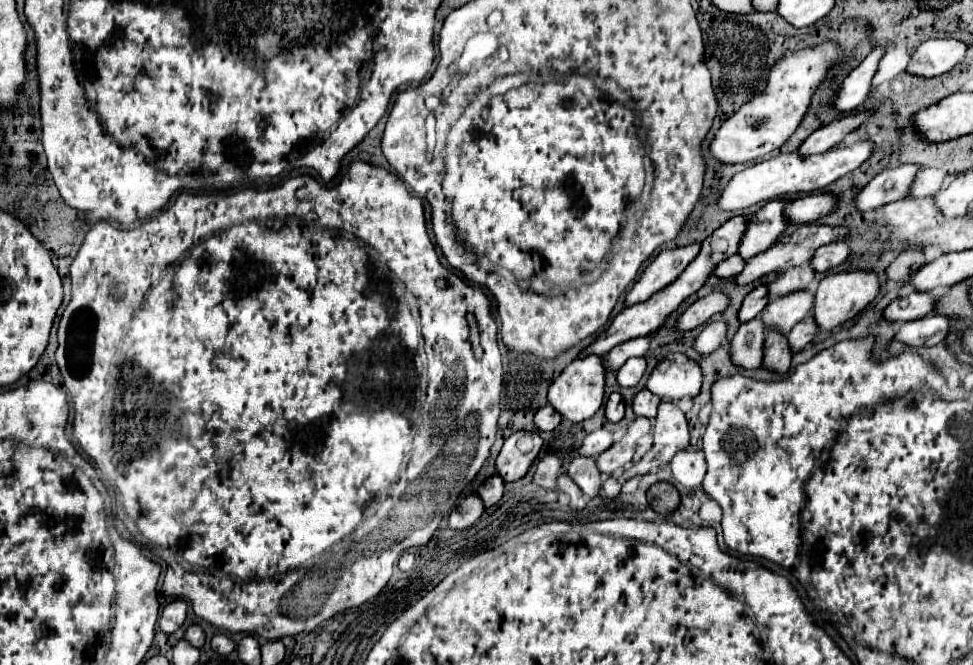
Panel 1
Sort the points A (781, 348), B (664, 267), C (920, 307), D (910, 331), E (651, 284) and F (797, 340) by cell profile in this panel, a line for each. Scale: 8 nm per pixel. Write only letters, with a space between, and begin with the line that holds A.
A
B E
C
D
F

